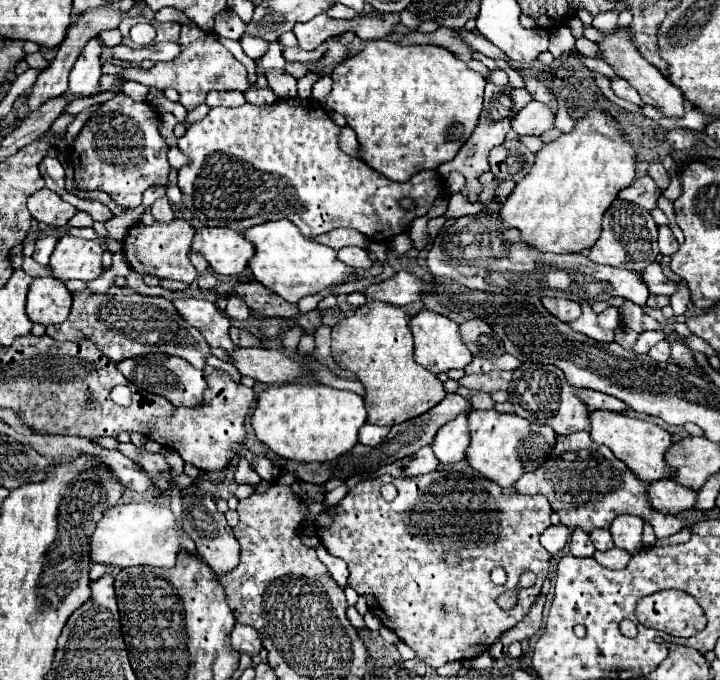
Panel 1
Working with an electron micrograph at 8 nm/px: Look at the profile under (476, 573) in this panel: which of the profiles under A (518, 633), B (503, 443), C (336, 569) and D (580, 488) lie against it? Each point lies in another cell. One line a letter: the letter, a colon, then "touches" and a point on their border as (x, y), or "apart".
A: touches (522, 618)
B: touches (496, 482)
C: touches (337, 556)
D: touches (534, 494)

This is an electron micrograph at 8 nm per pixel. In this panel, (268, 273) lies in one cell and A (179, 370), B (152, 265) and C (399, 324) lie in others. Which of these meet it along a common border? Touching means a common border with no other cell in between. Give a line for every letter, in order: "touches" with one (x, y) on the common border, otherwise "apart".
A: apart
B: apart
C: apart

